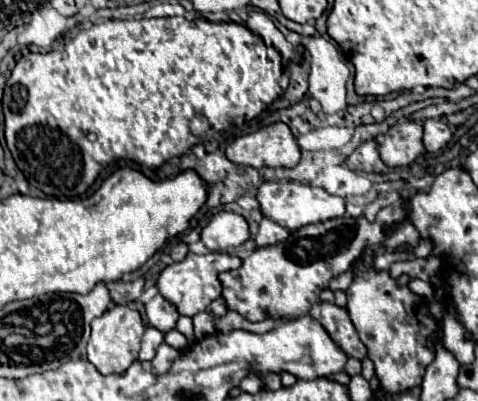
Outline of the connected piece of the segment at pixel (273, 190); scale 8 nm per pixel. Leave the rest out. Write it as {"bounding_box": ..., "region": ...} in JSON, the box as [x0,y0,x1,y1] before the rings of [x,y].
{"bounding_box":[257,182,345,230],"region":[[[263,182],[257,192],[257,200],[261,204],[263,216],[271,218],[279,226],[285,226],[289,230],[297,230],[307,224],[325,222],[329,218],[339,218],[345,214],[345,202],[343,198],[337,198],[321,188],[299,184],[299,182]]]}

